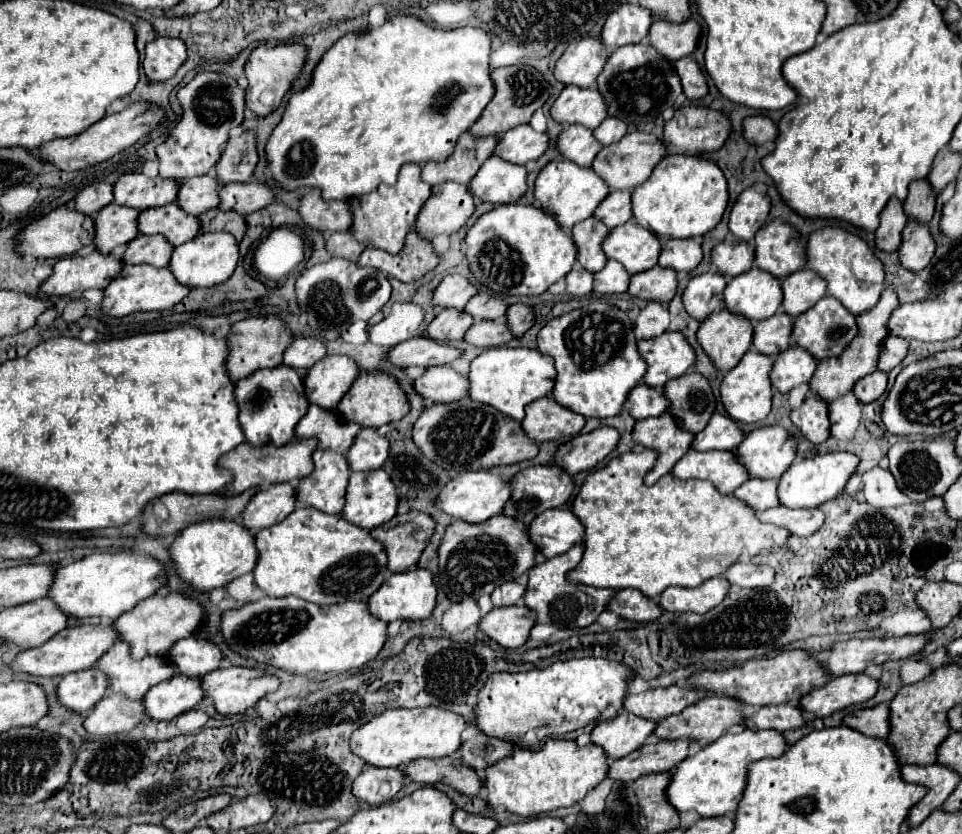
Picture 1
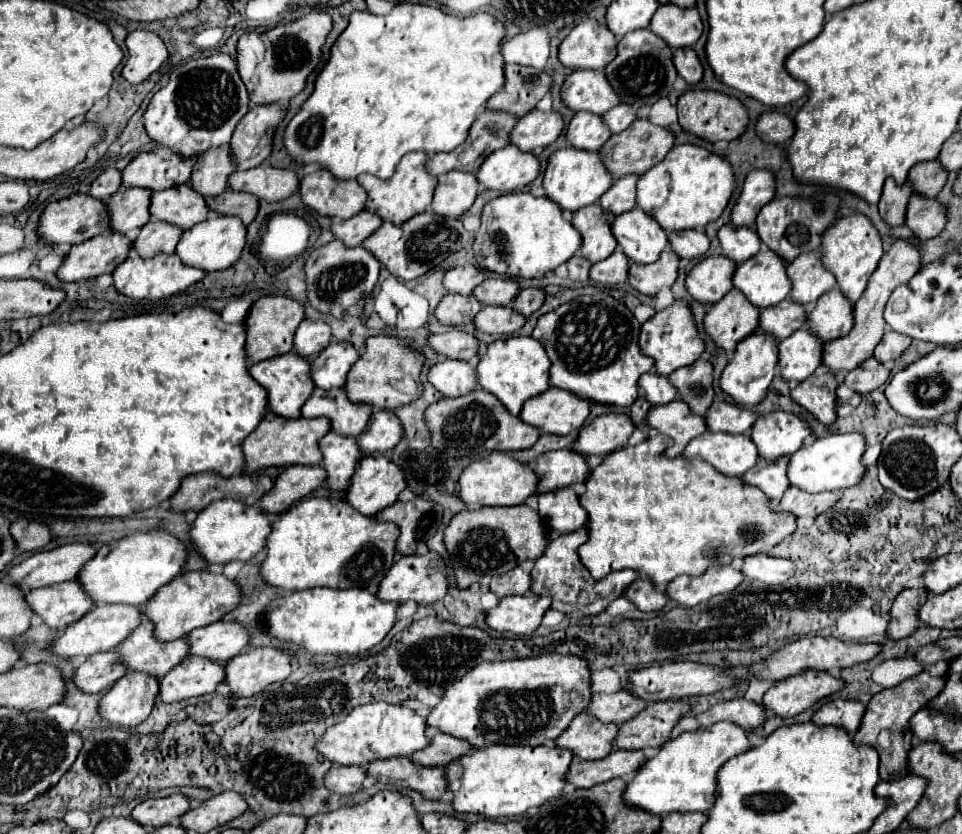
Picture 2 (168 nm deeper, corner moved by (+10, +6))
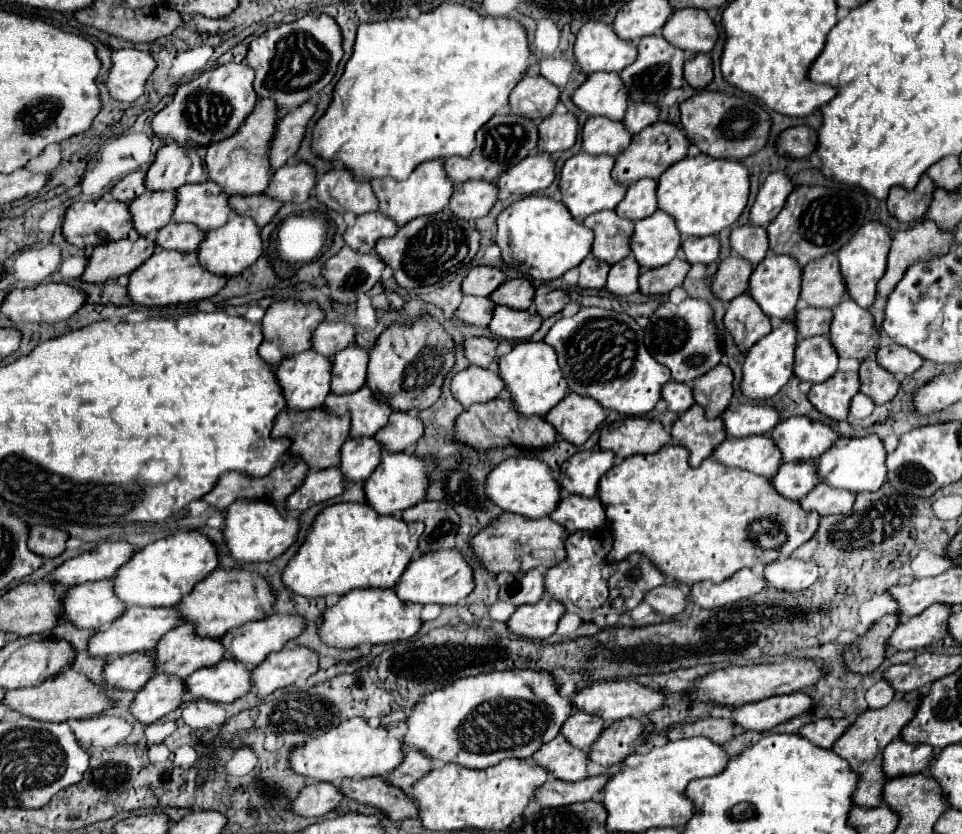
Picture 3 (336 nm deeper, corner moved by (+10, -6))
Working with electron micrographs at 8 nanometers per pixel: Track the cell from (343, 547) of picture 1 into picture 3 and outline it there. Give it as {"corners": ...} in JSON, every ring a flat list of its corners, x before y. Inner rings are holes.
{"corners":[[339,502,325,506,313,520,311,530,297,554,287,562,283,584,305,598,345,596,357,588,393,588,407,568,421,524,405,524,393,516,377,516,367,504]]}

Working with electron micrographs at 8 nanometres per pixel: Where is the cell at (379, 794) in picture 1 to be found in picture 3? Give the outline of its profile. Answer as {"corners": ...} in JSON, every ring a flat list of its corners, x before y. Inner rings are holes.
{"corners":[[313,782,307,784,297,800,293,802,293,812,299,816,325,816,335,810,345,796,331,782]]}

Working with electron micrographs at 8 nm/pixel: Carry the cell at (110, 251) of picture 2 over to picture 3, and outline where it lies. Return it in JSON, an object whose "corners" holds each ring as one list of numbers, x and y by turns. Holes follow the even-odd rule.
{"corners":[[135,238,135,240,119,240,111,244,95,246,87,258,87,268,81,274,81,282,107,282,109,278,115,280,123,274,131,274,137,266,141,266,151,252,155,250,153,240,149,238]]}

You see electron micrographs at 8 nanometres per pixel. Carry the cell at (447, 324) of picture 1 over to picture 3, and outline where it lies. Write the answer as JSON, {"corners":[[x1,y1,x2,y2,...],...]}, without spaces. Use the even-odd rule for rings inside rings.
{"corners":[[463,296,461,306,455,310,455,318,463,324,471,326,487,326,491,316,493,316,495,304,489,298,479,298,479,296]]}

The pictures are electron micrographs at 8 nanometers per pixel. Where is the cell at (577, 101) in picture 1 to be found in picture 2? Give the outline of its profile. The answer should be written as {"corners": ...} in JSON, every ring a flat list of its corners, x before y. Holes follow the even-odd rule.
{"corners":[[575,70,569,74,561,88,561,98,573,112,587,110,599,116,621,102,609,88,603,70]]}

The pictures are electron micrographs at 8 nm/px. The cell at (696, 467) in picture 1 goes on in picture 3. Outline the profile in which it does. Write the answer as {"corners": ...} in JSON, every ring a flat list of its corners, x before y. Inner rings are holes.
{"corners":[[747,436,745,440,725,438,711,454,723,466,735,466,759,476,773,476,781,462,781,452,769,436]]}

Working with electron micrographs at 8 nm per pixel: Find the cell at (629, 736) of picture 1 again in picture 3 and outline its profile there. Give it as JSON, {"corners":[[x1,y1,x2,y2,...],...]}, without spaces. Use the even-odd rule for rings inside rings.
{"corners":[[561,734,553,742,543,744,541,750,533,756,533,760,541,764,543,768,547,768,559,780,577,782,589,776,587,774,587,762,589,762,587,752,575,748]]}

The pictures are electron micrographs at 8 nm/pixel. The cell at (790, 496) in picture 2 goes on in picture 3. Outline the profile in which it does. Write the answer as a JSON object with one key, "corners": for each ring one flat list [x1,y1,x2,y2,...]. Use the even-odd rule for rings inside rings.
{"corners":[[817,484,807,496,797,500,799,506,807,512,817,512,819,516,827,514,845,514,853,508,853,494,829,488,825,484]]}

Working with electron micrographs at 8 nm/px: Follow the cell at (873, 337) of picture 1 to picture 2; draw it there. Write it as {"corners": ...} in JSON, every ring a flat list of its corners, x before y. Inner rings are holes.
{"corners":[[897,240,891,244,889,252,883,254,883,258,879,260,877,270,871,274,867,290,863,292,863,296,855,302,855,326,849,332,849,336,845,338,837,338,833,342,825,344,825,354,823,354,823,364,843,376,845,372,857,368,857,364,861,364,865,358,873,356,873,348,875,344,883,338,885,332,885,320,883,320,883,308,891,296,891,292,899,286,911,280,911,276,921,268,921,252,917,250,917,246,909,244,907,240]]}

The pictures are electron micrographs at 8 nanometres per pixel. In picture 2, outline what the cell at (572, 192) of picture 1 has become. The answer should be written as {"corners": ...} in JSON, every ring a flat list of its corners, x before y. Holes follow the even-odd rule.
{"corners":[[561,148,555,154,551,154,543,180,545,196,557,202,565,212,575,212,583,206,595,204,603,196,603,192,607,192,611,186,613,178,609,176,605,164,601,162,599,152,589,152,579,148]]}

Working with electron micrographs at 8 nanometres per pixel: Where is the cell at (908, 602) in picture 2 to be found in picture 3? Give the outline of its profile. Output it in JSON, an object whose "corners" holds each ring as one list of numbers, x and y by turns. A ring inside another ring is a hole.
{"corners":[[887,614,879,618,873,628,857,642,853,642,845,652,845,664,849,670,859,674,871,674,887,658,887,640,899,624,897,614]]}

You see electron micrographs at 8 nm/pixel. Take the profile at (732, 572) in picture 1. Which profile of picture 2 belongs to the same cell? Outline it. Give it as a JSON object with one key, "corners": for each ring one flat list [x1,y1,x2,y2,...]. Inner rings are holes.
{"corners":[[755,554,747,556,741,572,749,578,761,580,765,584,781,584,795,574,795,564,787,558,769,556,769,554]]}

